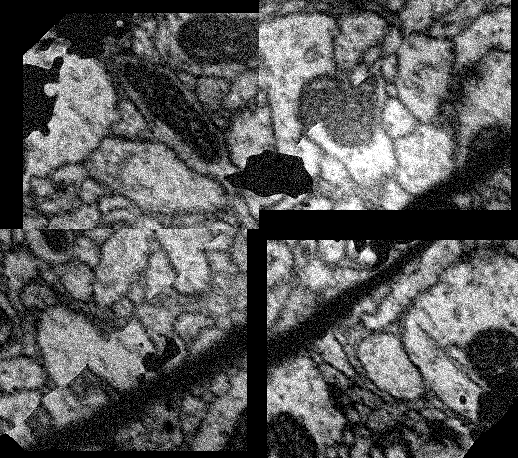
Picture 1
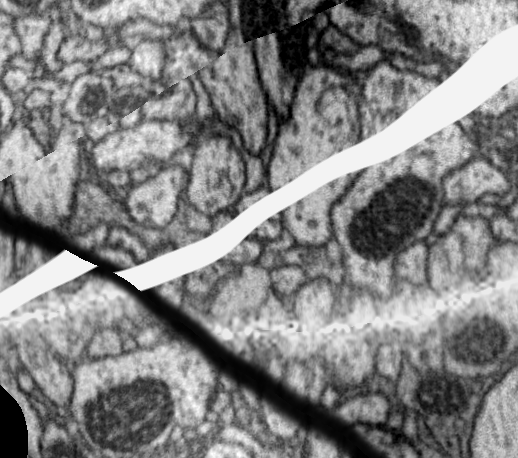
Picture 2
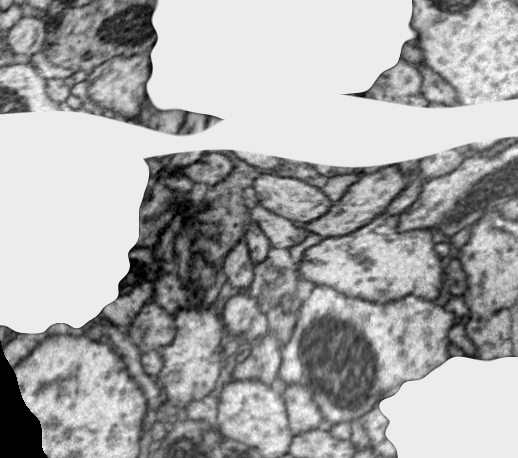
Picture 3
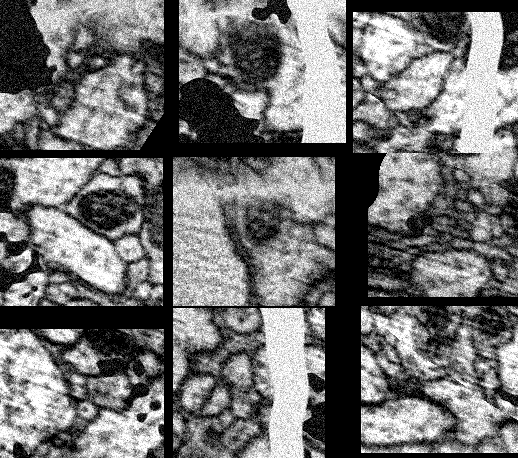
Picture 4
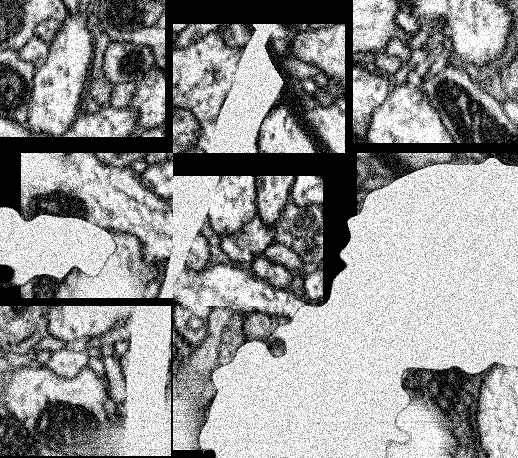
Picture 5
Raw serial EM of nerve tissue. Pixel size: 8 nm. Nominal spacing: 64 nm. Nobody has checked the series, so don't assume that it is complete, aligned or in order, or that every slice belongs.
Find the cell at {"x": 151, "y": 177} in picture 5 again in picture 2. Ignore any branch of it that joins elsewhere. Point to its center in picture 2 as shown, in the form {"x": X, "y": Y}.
{"x": 150, "y": 205}

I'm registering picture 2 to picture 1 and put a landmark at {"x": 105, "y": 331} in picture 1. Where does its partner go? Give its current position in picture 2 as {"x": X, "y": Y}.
{"x": 84, "y": 175}

